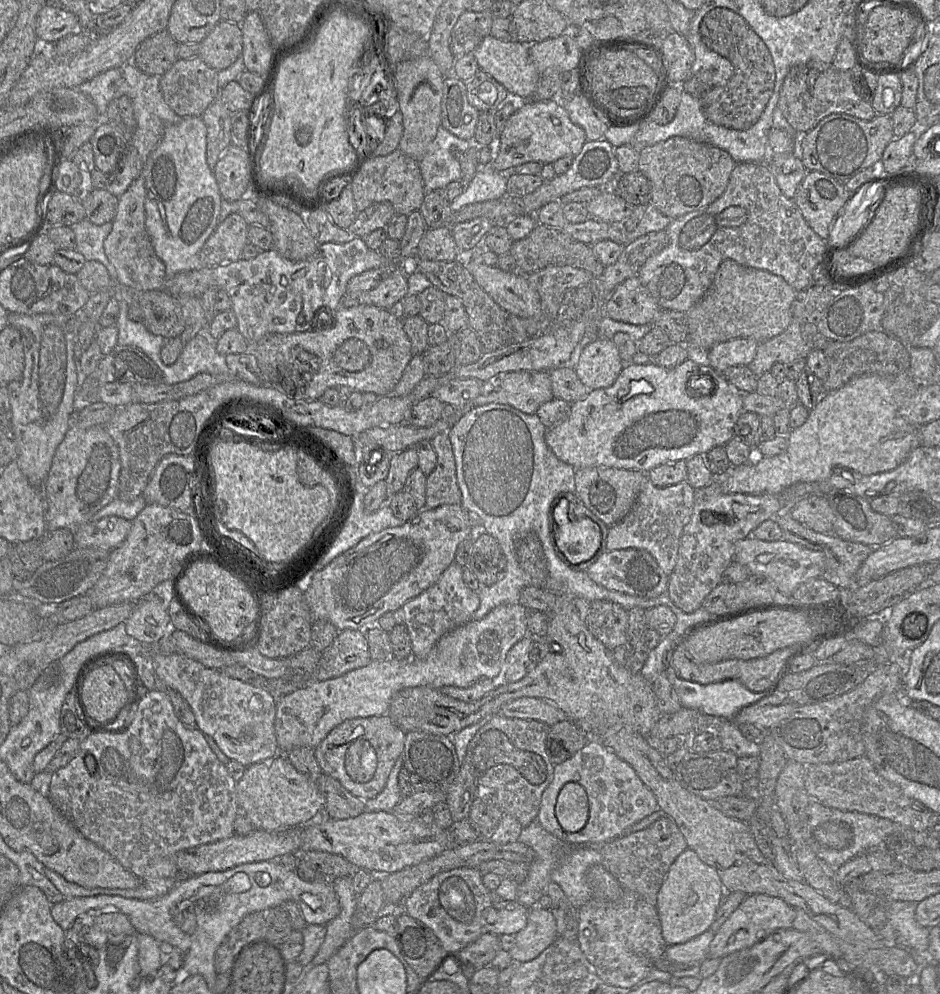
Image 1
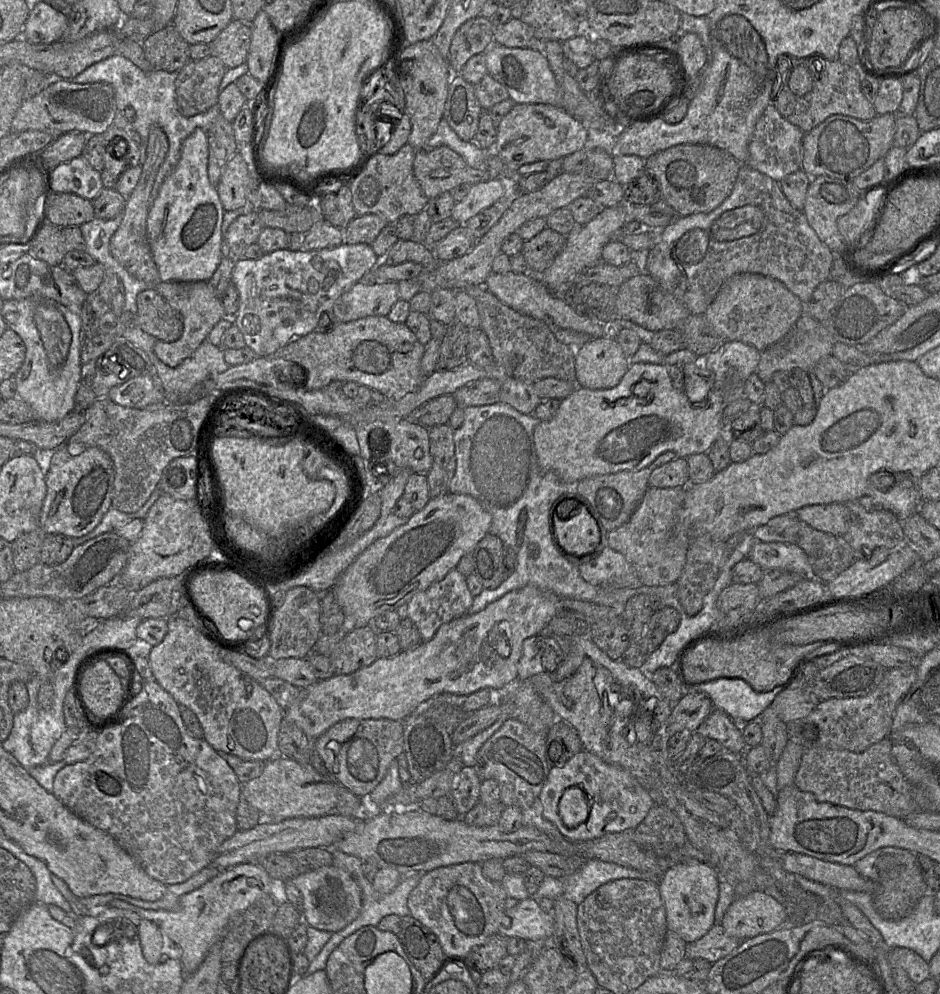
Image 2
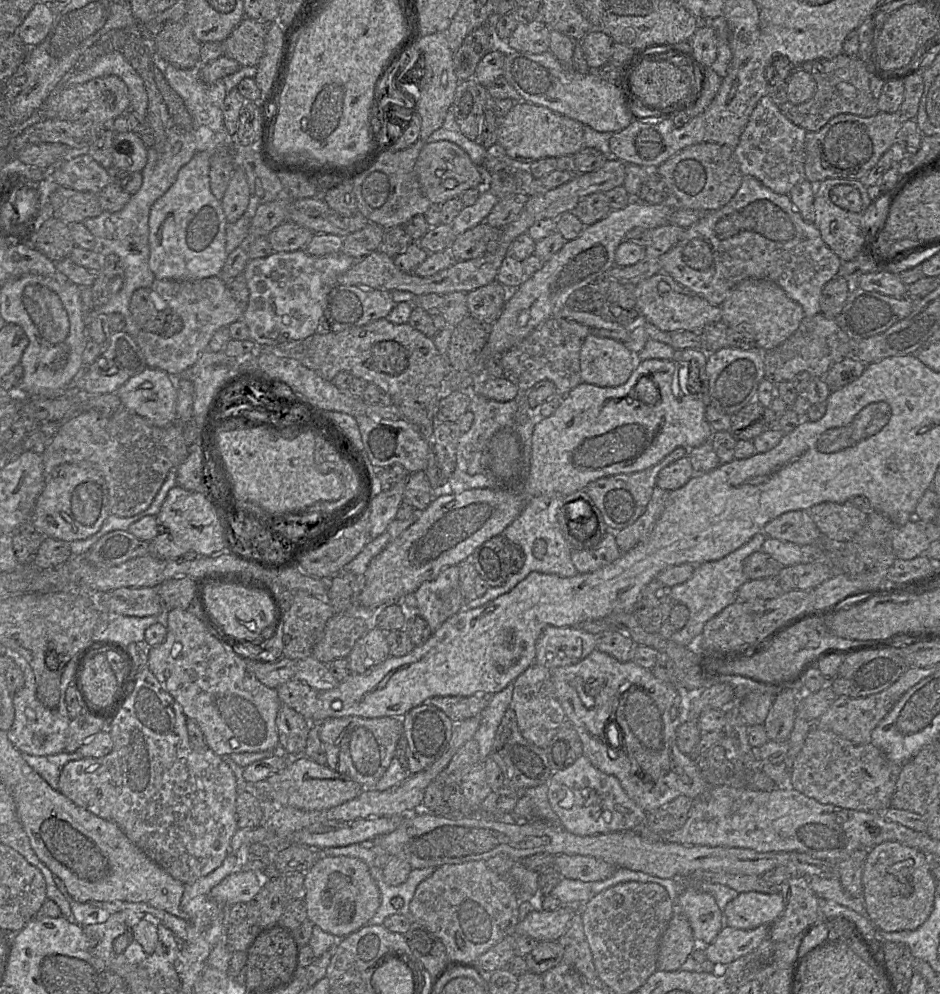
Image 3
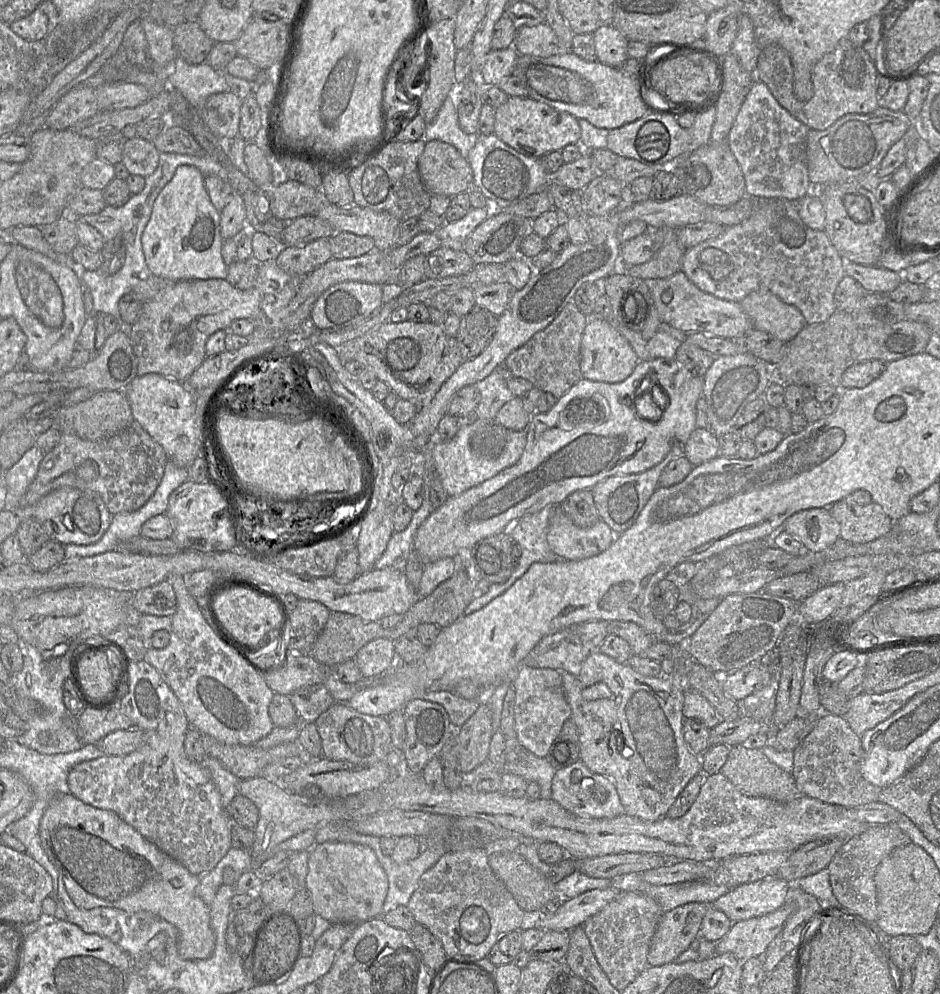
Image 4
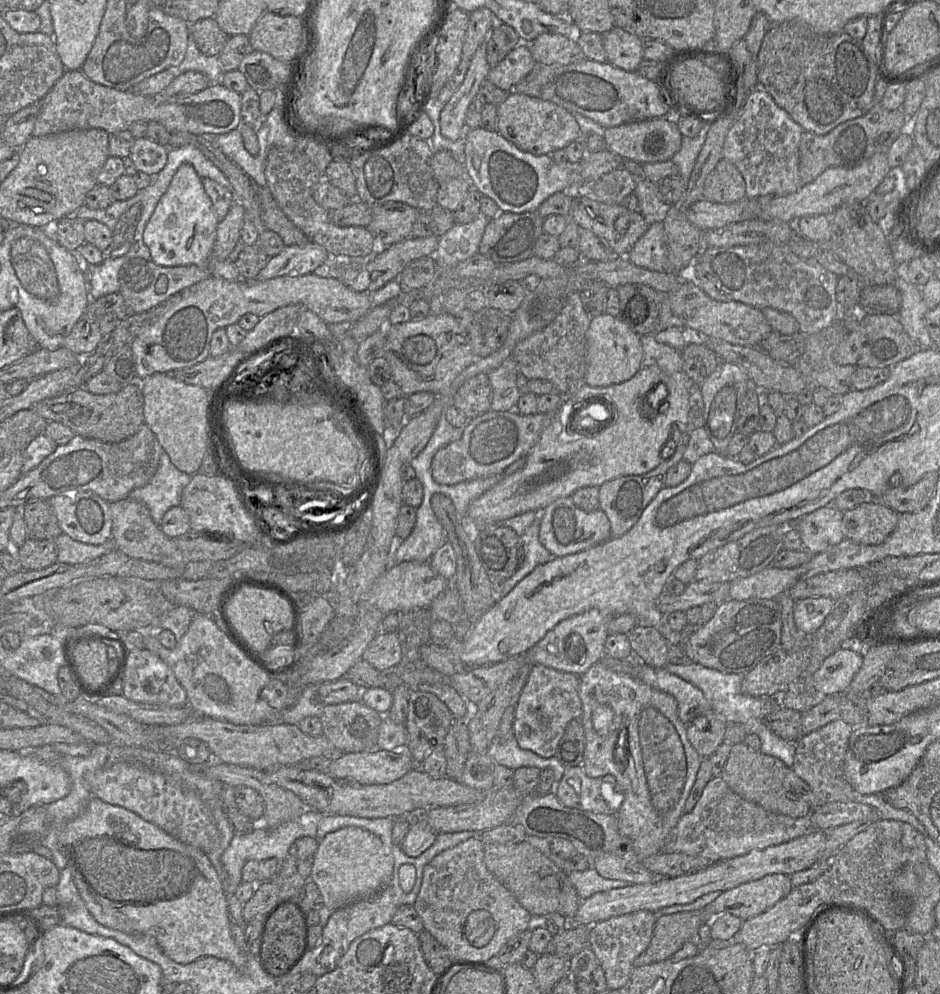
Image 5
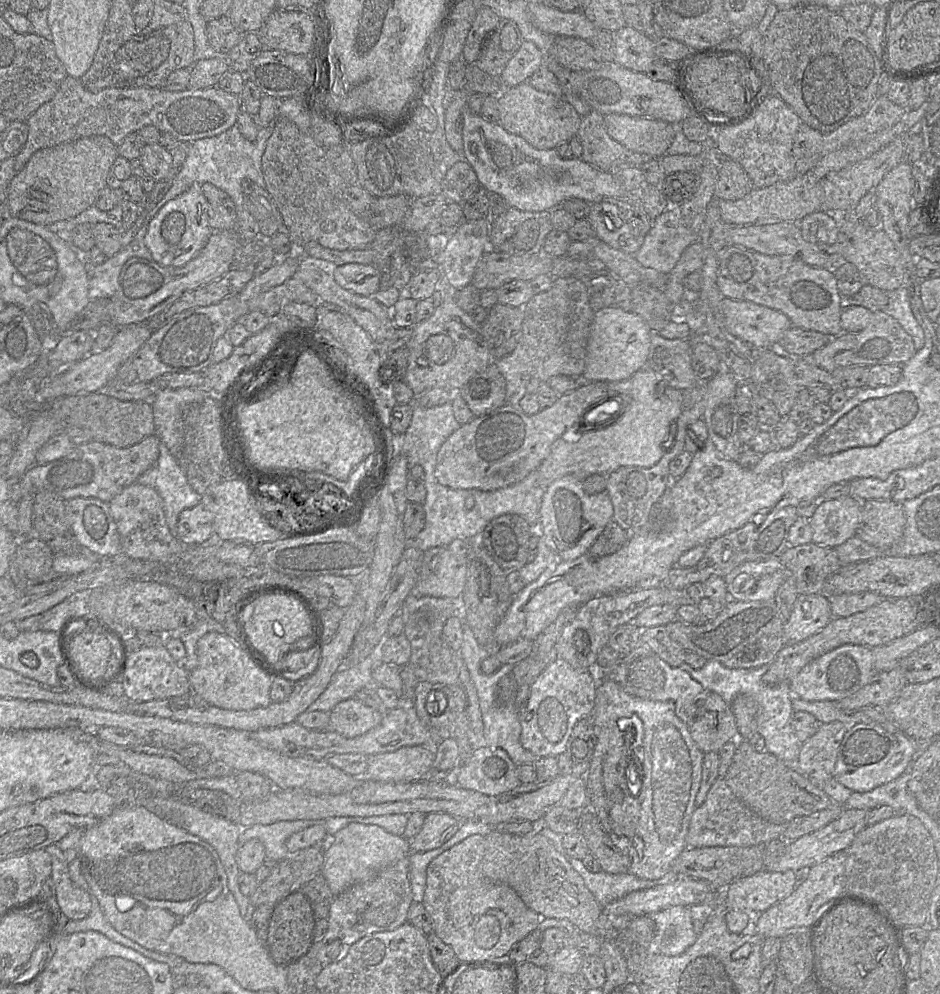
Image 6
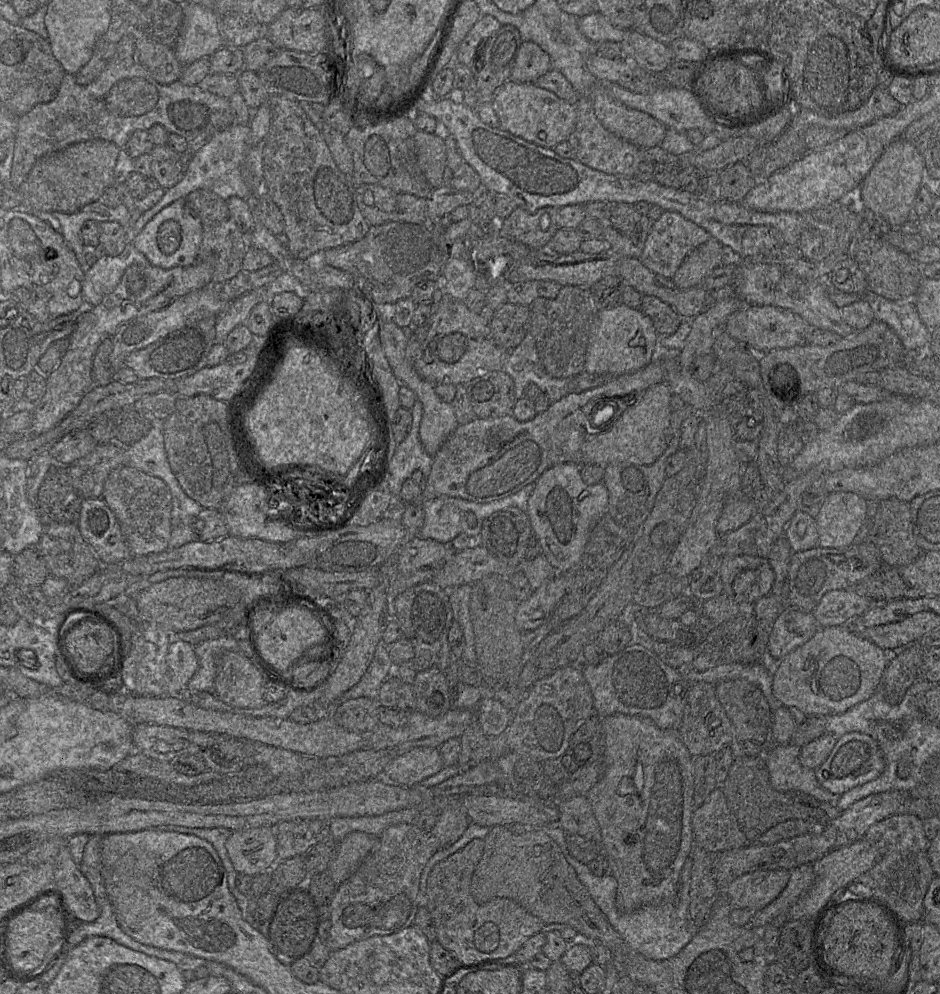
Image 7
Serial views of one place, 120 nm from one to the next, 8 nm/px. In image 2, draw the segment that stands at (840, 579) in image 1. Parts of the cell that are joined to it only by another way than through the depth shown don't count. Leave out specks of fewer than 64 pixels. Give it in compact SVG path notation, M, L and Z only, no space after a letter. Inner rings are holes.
M800 521L797 545L808 556L811 577L827 583L846 570L854 561L854 552L842 536L816 530Z

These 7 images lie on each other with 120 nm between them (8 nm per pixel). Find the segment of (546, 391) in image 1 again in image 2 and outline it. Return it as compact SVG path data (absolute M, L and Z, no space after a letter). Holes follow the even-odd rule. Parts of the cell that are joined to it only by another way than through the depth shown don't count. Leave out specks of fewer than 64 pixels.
M508 377L501 384L500 402L509 404L523 414L534 415L542 400L536 394L533 383Z

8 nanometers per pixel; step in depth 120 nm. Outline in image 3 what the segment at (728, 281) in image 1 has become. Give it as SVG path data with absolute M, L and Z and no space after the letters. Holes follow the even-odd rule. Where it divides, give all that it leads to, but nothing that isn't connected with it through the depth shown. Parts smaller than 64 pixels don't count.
M746 279L737 284L720 305L721 322L752 340L762 352L785 342L805 318L801 305L790 299L776 283L763 279Z

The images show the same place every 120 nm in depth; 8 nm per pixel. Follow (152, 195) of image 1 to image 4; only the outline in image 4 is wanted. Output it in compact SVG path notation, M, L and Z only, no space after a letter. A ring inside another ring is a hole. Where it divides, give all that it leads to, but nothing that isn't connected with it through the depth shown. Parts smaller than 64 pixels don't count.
M180 165L157 196L142 235L146 263L153 275L168 281L226 279L220 212L210 200L204 179L195 166Z

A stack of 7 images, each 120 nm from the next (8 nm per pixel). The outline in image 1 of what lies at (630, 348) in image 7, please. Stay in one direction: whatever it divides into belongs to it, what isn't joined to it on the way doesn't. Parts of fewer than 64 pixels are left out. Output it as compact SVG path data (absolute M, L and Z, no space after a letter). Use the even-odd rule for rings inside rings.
M598 338L584 347L574 370L581 382L594 390L610 387L624 366L612 339Z

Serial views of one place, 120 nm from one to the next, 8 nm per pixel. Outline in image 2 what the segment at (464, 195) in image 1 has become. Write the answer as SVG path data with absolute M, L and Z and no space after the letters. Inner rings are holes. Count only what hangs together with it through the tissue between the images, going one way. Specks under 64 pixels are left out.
M500 178L472 184L467 196L462 201L455 203L451 217L460 224L465 224L471 217L508 194L510 194L509 186Z

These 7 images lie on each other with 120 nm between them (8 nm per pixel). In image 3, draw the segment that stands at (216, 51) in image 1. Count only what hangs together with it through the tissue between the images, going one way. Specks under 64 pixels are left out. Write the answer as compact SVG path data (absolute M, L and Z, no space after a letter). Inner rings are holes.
M245 16L221 42L224 55L237 61L240 66L257 66L265 53L267 24Z

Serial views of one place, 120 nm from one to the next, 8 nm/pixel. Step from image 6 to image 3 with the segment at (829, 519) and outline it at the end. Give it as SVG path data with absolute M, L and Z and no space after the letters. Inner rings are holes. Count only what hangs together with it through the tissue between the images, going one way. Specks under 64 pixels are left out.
M804 510L783 513L768 522L763 533L768 538L789 541L801 547L815 545L822 537L818 527Z

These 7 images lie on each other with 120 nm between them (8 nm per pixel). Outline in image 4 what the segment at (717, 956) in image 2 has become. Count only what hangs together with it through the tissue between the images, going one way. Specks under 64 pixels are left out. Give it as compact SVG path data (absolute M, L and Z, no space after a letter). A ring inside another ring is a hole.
M783 904L765 915L733 922L727 934L716 942L716 954L732 953L741 961L763 956L790 914L791 906Z

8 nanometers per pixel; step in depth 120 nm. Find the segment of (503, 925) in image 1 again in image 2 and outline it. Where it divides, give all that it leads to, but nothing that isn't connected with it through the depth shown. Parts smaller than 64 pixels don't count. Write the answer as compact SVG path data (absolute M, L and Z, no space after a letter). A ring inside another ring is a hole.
M534 897L521 900L506 911L511 919L509 927L500 927L499 933L506 937L518 937L526 941L550 941L555 928L551 912L543 910Z

